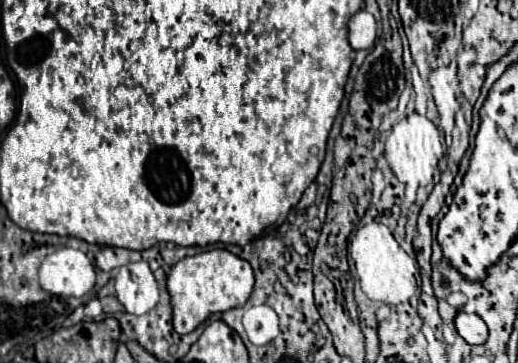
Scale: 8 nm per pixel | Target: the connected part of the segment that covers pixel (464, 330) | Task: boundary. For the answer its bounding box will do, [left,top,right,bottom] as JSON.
[454,312,488,344]

